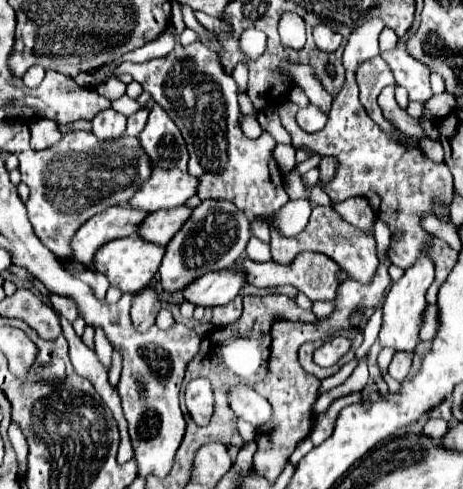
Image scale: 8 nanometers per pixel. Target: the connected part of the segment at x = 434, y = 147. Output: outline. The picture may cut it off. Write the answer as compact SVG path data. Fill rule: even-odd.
M423 139L419 143L419 147L425 151L425 155L433 161L443 161L443 147L439 141L429 141L429 139Z

